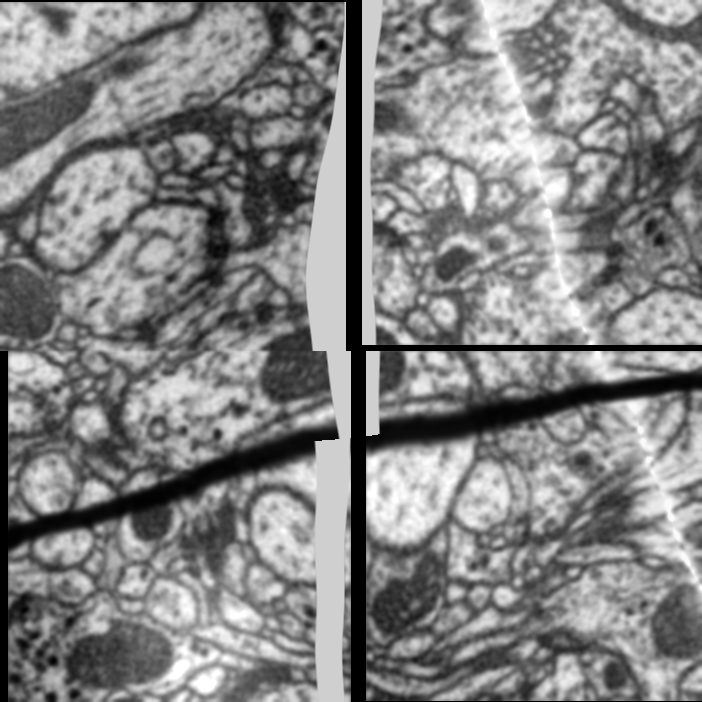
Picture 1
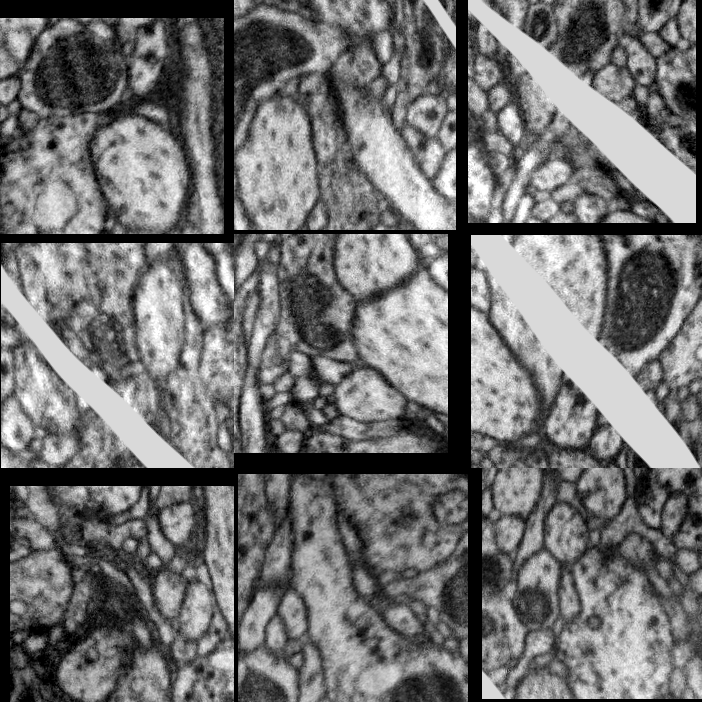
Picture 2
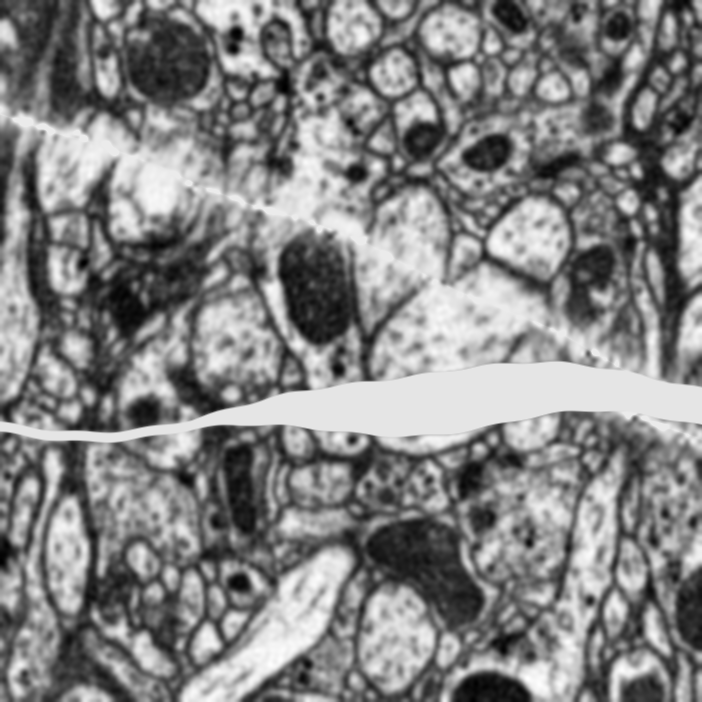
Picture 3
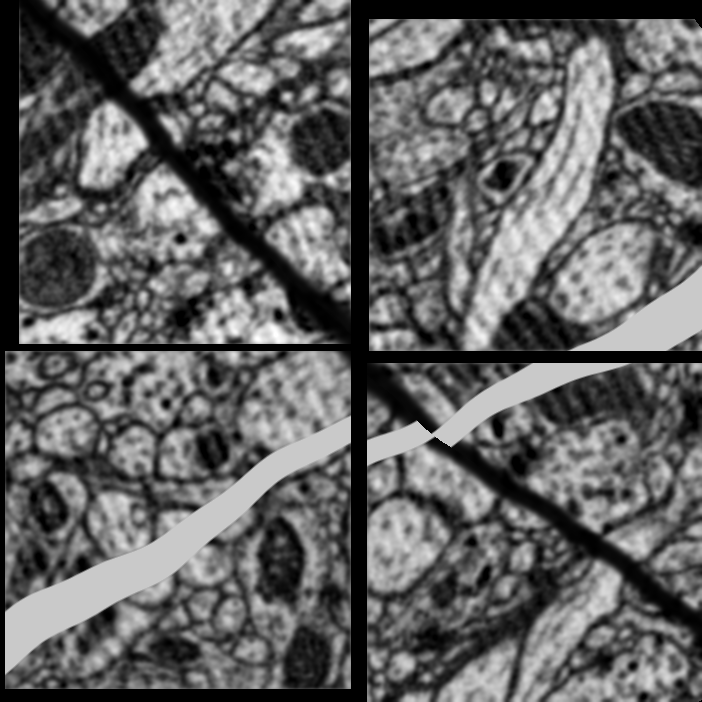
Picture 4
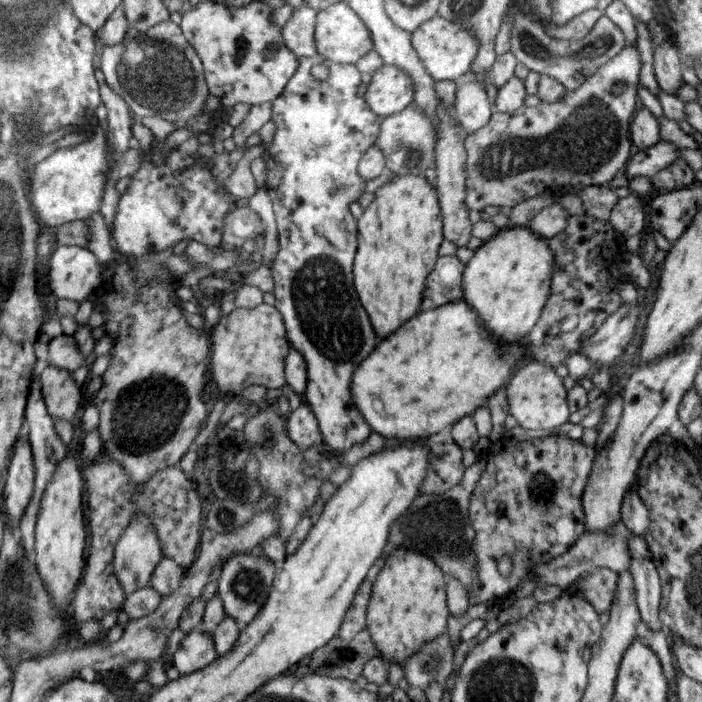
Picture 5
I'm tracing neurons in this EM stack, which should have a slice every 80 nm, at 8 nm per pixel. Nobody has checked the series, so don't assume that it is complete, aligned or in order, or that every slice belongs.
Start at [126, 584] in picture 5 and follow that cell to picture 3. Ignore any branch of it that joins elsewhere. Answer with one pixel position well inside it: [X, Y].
[140, 559]

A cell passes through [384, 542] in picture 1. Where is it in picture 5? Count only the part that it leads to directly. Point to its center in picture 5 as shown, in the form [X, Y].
[444, 365]

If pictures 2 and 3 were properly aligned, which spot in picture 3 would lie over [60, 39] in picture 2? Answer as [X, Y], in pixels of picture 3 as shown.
[186, 30]

